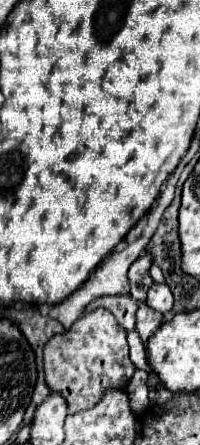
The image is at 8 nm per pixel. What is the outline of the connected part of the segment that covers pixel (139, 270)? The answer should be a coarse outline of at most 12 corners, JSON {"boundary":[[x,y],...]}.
{"boundary":[[150,253],[140,255],[128,271],[130,297],[144,301],[152,285]]}

